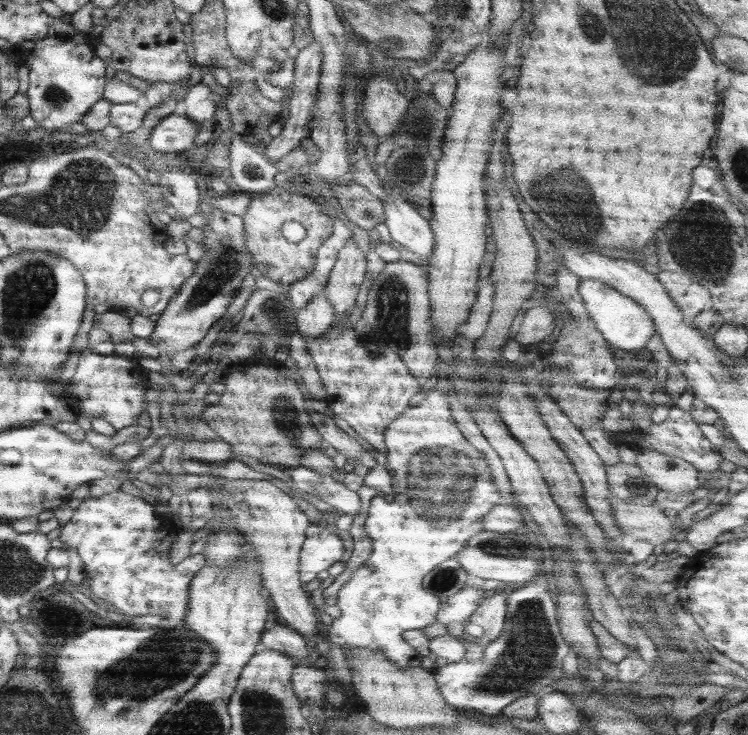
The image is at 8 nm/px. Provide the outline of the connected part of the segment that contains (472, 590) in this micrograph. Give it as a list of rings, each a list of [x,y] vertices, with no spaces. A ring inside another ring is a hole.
[[[465,585],[462,590],[450,596],[447,602],[439,603],[435,622],[440,622],[446,627],[448,624],[464,624],[486,596],[487,594],[481,588]]]

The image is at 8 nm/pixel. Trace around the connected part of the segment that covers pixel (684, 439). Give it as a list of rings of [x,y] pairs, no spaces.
[[[672,408],[670,414],[668,414],[668,418],[666,418],[662,424],[650,426],[646,436],[638,432],[638,436],[632,436],[632,438],[638,440],[635,446],[640,446],[640,448],[648,446],[648,450],[656,450],[656,452],[662,452],[663,455],[678,456],[678,458],[686,460],[686,462],[689,462],[692,466],[696,466],[700,472],[702,472],[702,470],[706,470],[706,473],[712,472],[715,478],[720,475],[718,474],[718,466],[720,466],[720,462],[722,462],[722,456],[712,450],[712,446],[708,444],[708,440],[706,440],[704,434],[700,432],[700,428],[698,428],[698,424],[694,422],[694,418],[692,418],[688,412],[684,412],[684,410]]]

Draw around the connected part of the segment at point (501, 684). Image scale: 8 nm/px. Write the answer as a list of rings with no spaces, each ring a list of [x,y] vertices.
[[[542,565],[539,566],[536,576],[523,586],[517,586],[509,590],[507,598],[506,620],[500,636],[493,640],[483,649],[480,661],[456,661],[446,664],[442,668],[435,667],[431,670],[441,696],[446,704],[456,710],[474,710],[484,716],[496,716],[503,708],[514,703],[514,701],[526,697],[536,696],[538,698],[553,692],[553,688],[563,671],[564,657],[570,652],[568,641],[561,635],[557,621],[557,606],[548,591],[546,573]]]

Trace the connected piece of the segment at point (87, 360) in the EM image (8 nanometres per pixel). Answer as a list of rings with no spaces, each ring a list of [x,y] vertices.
[[[83,352],[72,377],[74,387],[70,390],[68,404],[78,416],[83,414],[90,421],[92,418],[102,418],[112,424],[116,431],[131,424],[137,425],[138,416],[144,410],[144,394],[149,385],[144,374],[146,372],[142,372],[142,368],[128,358]]]

